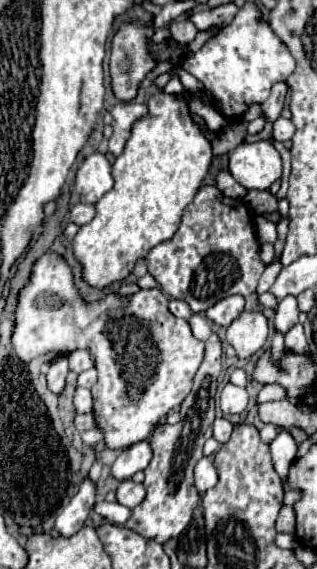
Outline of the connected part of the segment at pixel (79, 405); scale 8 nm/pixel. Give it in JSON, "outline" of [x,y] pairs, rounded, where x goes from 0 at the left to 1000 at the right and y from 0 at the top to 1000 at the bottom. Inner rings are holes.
{"outline":[[[243,682],[230,692],[230,714],[243,728],[281,728],[293,724],[293,699],[274,682]]]}

